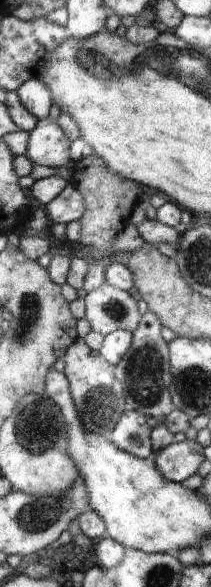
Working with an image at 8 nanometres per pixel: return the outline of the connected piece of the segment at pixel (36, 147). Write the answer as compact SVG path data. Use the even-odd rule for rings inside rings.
M40 120L31 133L29 150L26 154L35 165L66 167L72 160L72 141L58 120Z

